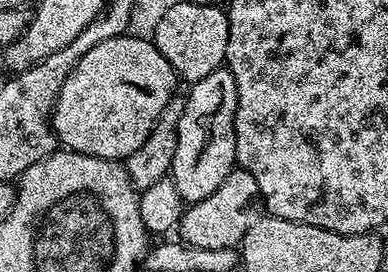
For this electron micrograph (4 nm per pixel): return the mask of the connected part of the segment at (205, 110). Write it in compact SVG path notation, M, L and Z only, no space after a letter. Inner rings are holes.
M221 68L191 83L189 90L192 91L184 98L182 116L178 120L178 148L174 151L170 171L174 188L178 188L178 196L182 196L185 204L206 200L236 166L238 86L234 84L234 76Z

